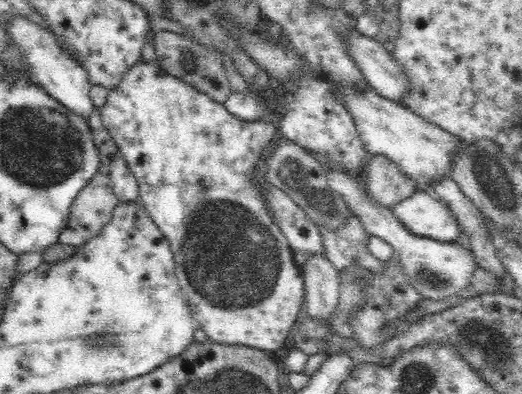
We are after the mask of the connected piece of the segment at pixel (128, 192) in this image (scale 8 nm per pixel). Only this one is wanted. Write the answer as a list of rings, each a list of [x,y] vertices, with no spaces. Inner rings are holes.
[[[119,149],[109,157],[107,176],[111,179],[114,193],[120,202],[134,202],[139,198],[138,182]]]

